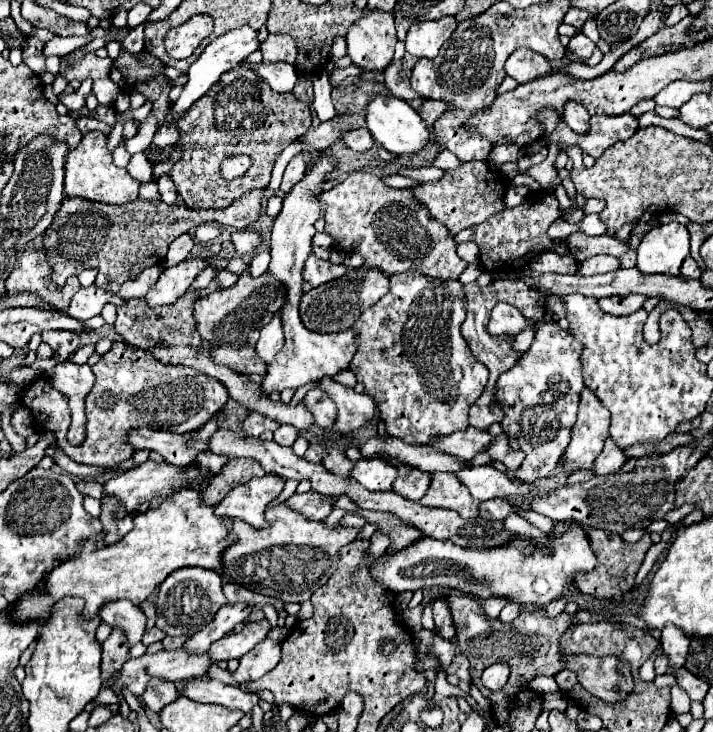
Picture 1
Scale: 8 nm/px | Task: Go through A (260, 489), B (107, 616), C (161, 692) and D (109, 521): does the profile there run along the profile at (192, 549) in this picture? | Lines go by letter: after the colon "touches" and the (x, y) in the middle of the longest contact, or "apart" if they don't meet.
A: touches (220, 515)
B: touches (116, 600)
C: apart
D: touches (122, 536)

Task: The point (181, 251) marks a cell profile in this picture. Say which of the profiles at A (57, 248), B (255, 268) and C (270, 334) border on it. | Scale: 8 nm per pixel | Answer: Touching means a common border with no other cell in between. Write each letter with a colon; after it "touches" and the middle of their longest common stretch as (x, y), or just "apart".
A: touches (169, 245)
B: apart
C: apart

